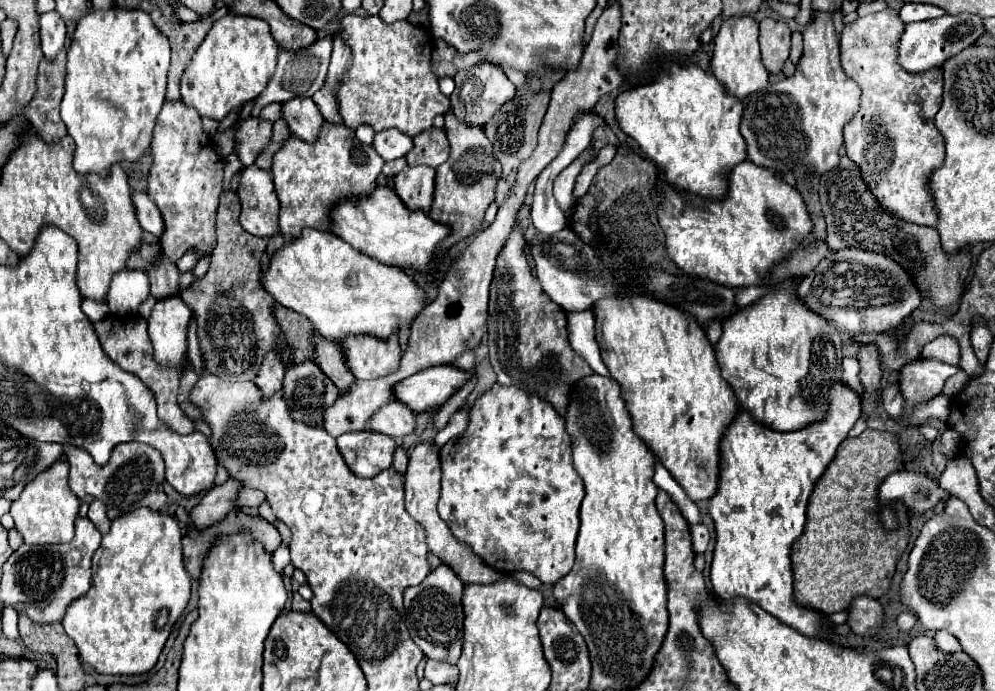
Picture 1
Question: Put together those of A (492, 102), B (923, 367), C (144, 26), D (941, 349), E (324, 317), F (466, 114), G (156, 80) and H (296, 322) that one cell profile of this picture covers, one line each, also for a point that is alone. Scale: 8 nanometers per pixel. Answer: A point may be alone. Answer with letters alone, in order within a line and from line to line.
A F
B
C G
D
E
H

